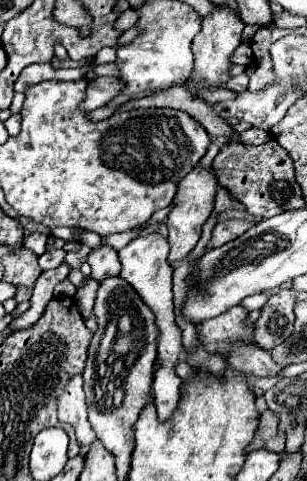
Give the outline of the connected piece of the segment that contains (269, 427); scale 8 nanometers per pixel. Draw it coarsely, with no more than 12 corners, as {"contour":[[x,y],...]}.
{"contour":[[260,415],[258,431],[246,453],[270,449],[282,453],[286,437],[278,431],[278,415]]}

